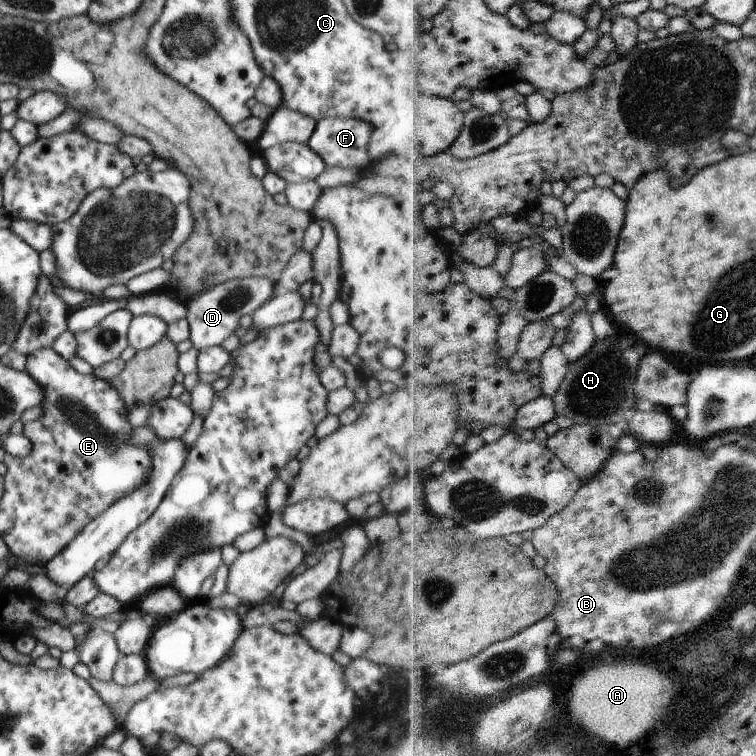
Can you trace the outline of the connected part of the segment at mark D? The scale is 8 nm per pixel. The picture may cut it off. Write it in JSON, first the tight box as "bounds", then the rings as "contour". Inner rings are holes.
{"bounds":[185,276,276,350],"contour":[[[256,276],[256,277],[242,277],[241,279],[230,280],[224,284],[212,286],[210,290],[198,294],[186,301],[185,307],[187,309],[187,320],[190,330],[190,340],[192,347],[196,350],[203,350],[204,348],[211,348],[221,345],[235,330],[239,327],[239,320],[244,315],[253,315],[259,307],[263,306],[265,300],[270,300],[274,297],[276,292],[276,279],[272,276]]]}

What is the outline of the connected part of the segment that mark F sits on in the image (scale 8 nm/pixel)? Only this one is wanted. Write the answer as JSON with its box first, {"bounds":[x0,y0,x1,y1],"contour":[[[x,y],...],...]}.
{"bounds":[308,118,373,170],"contour":[[[322,118],[317,122],[308,146],[316,154],[320,154],[320,157],[325,160],[326,167],[343,169],[354,167],[368,170],[372,161],[369,158],[367,147],[373,131],[372,124],[360,118]]]}

